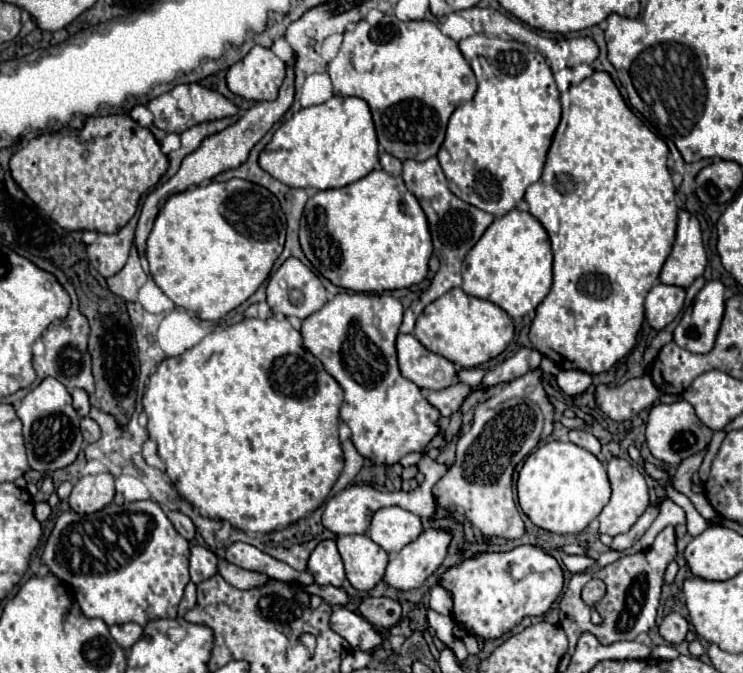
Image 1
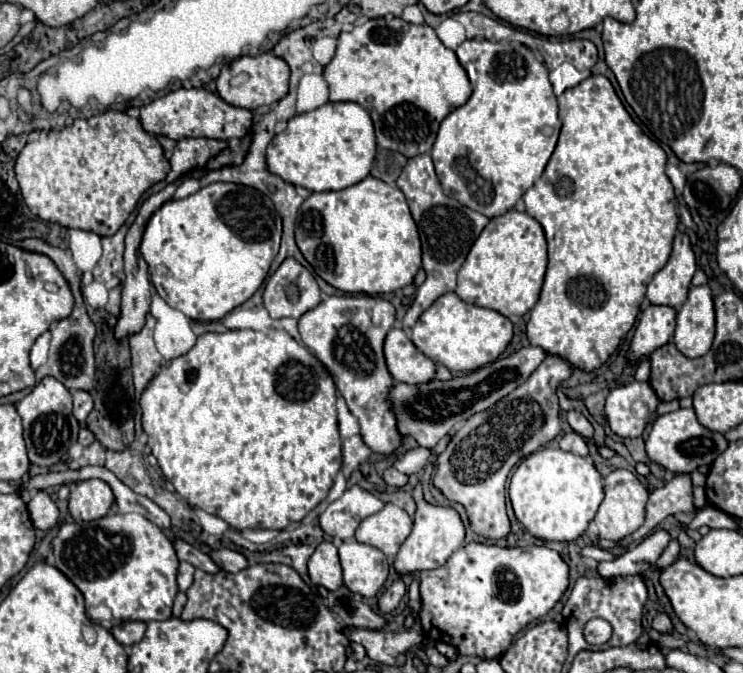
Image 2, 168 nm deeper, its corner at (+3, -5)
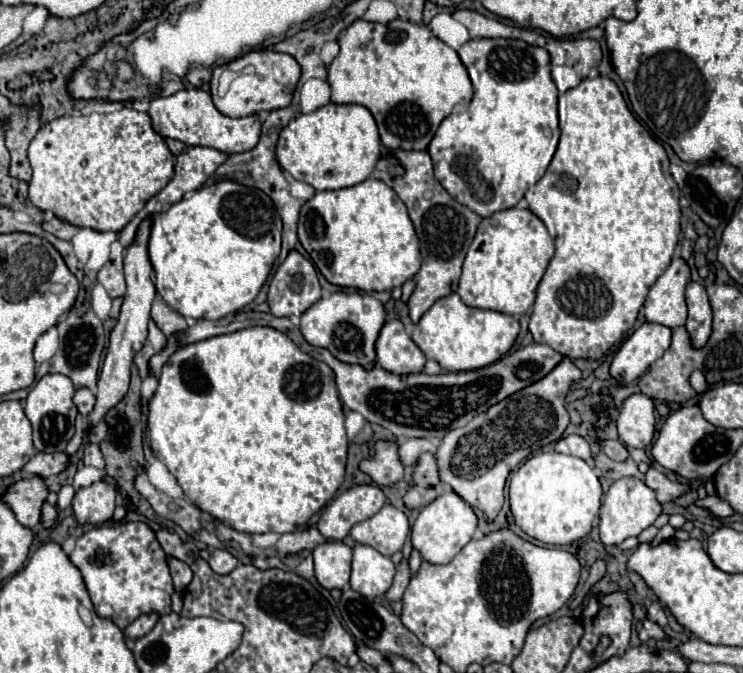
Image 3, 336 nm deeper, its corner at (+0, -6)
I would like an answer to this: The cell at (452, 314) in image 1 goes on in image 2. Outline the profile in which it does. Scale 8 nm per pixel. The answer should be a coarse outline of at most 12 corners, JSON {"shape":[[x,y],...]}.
{"shape":[[437,298],[413,344],[451,372],[473,372],[513,338],[507,316]]}

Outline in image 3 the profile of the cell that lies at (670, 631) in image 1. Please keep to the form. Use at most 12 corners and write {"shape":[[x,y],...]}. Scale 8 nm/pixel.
{"shape":[[660,601],[648,607],[648,615],[656,625],[666,627],[668,619]]}

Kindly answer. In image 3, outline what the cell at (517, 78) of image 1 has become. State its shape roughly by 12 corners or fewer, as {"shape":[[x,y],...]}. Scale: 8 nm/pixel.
{"shape":[[472,39],[474,99],[428,145],[480,217],[514,207],[560,137],[548,51]]}

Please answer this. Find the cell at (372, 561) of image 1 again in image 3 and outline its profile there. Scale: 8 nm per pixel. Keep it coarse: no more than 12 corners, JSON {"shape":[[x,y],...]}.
{"shape":[[356,545],[350,587],[384,595],[394,563],[368,545]]}

